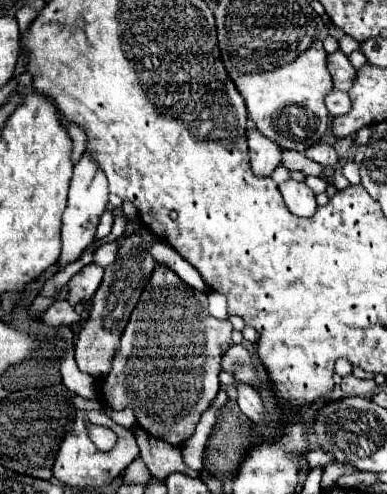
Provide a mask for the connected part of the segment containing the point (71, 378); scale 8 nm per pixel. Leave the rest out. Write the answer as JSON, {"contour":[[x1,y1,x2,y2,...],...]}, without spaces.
{"contour":[[69,349,59,363,61,363,63,385,69,391,77,393,83,399,97,399,99,397,98,389,95,386,95,378,78,369,75,359,73,359,73,349]]}

